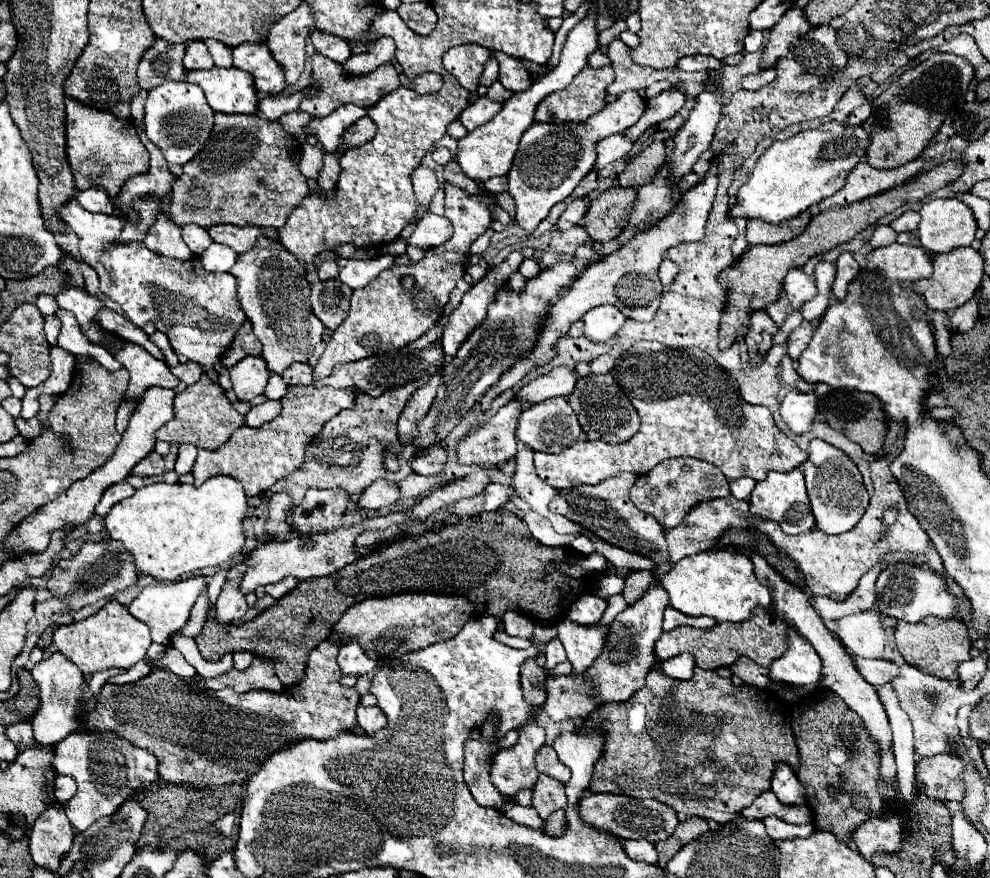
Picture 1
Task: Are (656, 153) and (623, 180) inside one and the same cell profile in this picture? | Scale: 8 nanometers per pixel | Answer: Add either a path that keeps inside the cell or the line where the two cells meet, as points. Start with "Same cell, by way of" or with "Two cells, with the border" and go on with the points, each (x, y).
Same cell, by way of (637, 163)

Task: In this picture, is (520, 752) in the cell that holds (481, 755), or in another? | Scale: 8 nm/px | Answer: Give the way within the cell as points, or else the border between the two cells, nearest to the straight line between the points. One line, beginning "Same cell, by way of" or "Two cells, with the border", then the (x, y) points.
Two cells, with the border (501, 750), (493, 759), (490, 776), (491, 783), (498, 787), (498, 790), (508, 800)

